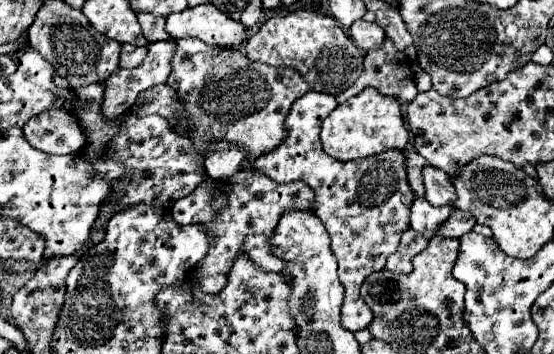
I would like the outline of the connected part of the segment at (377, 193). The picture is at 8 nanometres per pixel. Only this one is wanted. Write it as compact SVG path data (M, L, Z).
M307 92L301 96L289 116L287 116L287 138L277 150L271 150L263 154L261 158L255 160L255 168L261 170L261 174L277 180L277 182L293 182L293 180L303 180L307 182L313 192L315 192L315 204L313 210L315 214L323 220L329 236L331 236L331 250L339 262L339 280L345 286L345 302L341 308L341 326L349 332L363 330L371 324L373 312L371 308L361 300L359 290L365 278L377 270L383 270L385 260L389 254L393 254L399 246L401 234L409 228L409 212L411 204L415 200L415 194L407 182L407 158L403 150L385 150L383 154L375 154L371 158L361 158L359 162L339 162L331 158L319 140L321 132L321 122L337 108L337 98L331 94L323 92Z

